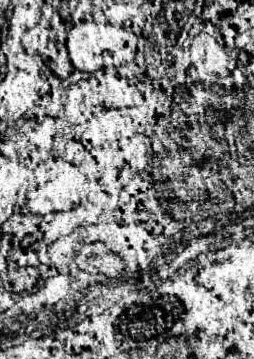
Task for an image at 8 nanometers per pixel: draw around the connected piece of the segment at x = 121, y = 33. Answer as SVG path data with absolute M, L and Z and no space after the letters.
M76 22L68 32L66 52L68 60L76 70L82 72L94 72L104 68L120 68L132 62L136 52L136 34L128 28L118 28L112 24L98 24L98 22Z

